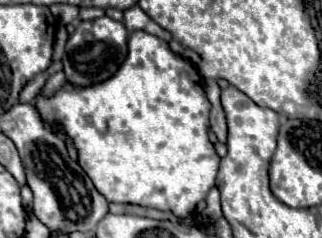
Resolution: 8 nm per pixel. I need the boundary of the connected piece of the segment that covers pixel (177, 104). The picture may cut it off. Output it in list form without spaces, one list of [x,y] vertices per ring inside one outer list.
[[[135,31],[129,35],[127,61],[109,81],[87,89],[77,89],[67,83],[53,97],[37,95],[35,105],[43,121],[51,127],[55,121],[65,125],[65,131],[71,135],[79,151],[79,165],[87,171],[97,191],[103,193],[107,201],[153,207],[185,219],[193,217],[197,203],[205,199],[215,185],[219,155],[207,133],[211,103],[203,91],[203,79],[189,61],[175,55],[165,41],[147,31]]]

